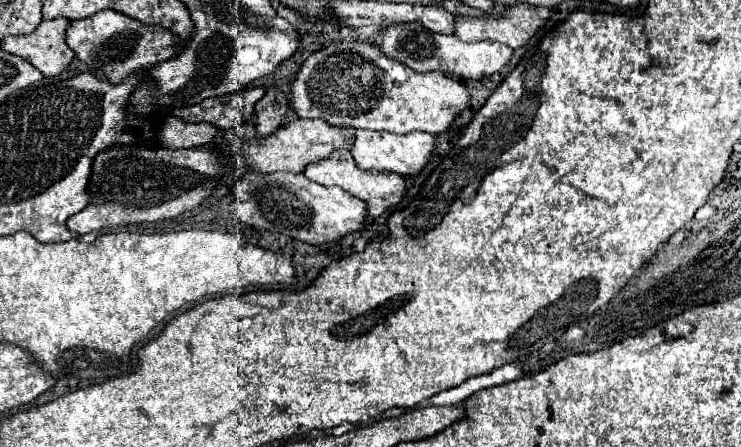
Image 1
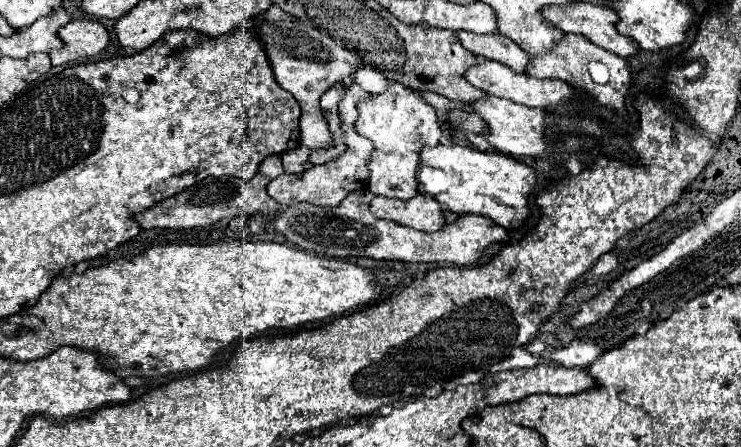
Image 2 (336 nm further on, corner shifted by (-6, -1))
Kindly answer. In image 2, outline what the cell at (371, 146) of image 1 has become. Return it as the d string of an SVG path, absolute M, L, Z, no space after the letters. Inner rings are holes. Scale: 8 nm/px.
M440 144L422 150L420 168L428 170L426 184L420 184L420 194L436 198L442 206L456 214L474 212L492 218L498 226L512 230L520 228L530 218L528 198L536 188L536 170L512 156L500 152L480 152L464 144Z

